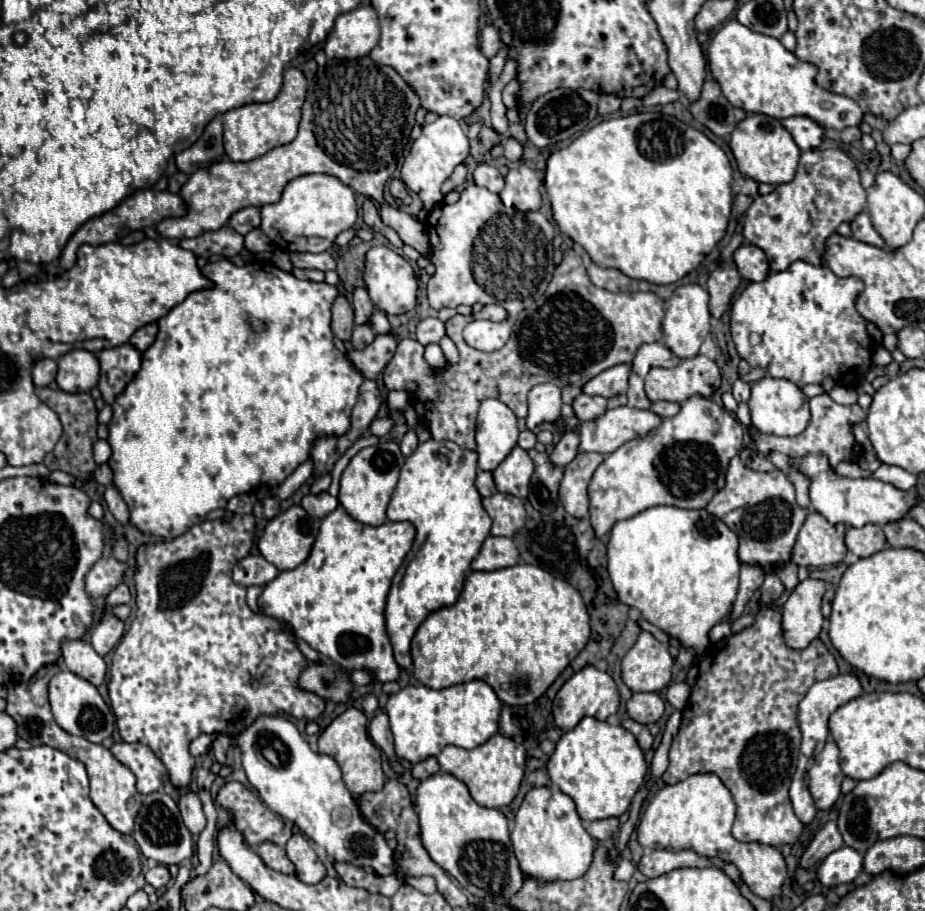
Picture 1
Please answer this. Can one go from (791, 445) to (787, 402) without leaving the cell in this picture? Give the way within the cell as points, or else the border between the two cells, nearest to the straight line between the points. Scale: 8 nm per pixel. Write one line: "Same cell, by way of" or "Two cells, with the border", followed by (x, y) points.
Two cells, with the border (757, 431), (782, 437), (798, 436), (805, 430), (809, 420), (811, 420), (809, 399)

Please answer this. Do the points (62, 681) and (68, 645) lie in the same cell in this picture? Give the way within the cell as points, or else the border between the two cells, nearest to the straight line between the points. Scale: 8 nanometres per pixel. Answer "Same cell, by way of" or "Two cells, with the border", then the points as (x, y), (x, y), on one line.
Two cells, with the border (64, 668), (74, 672), (83, 680), (87, 680), (87, 682), (94, 684), (98, 688)

